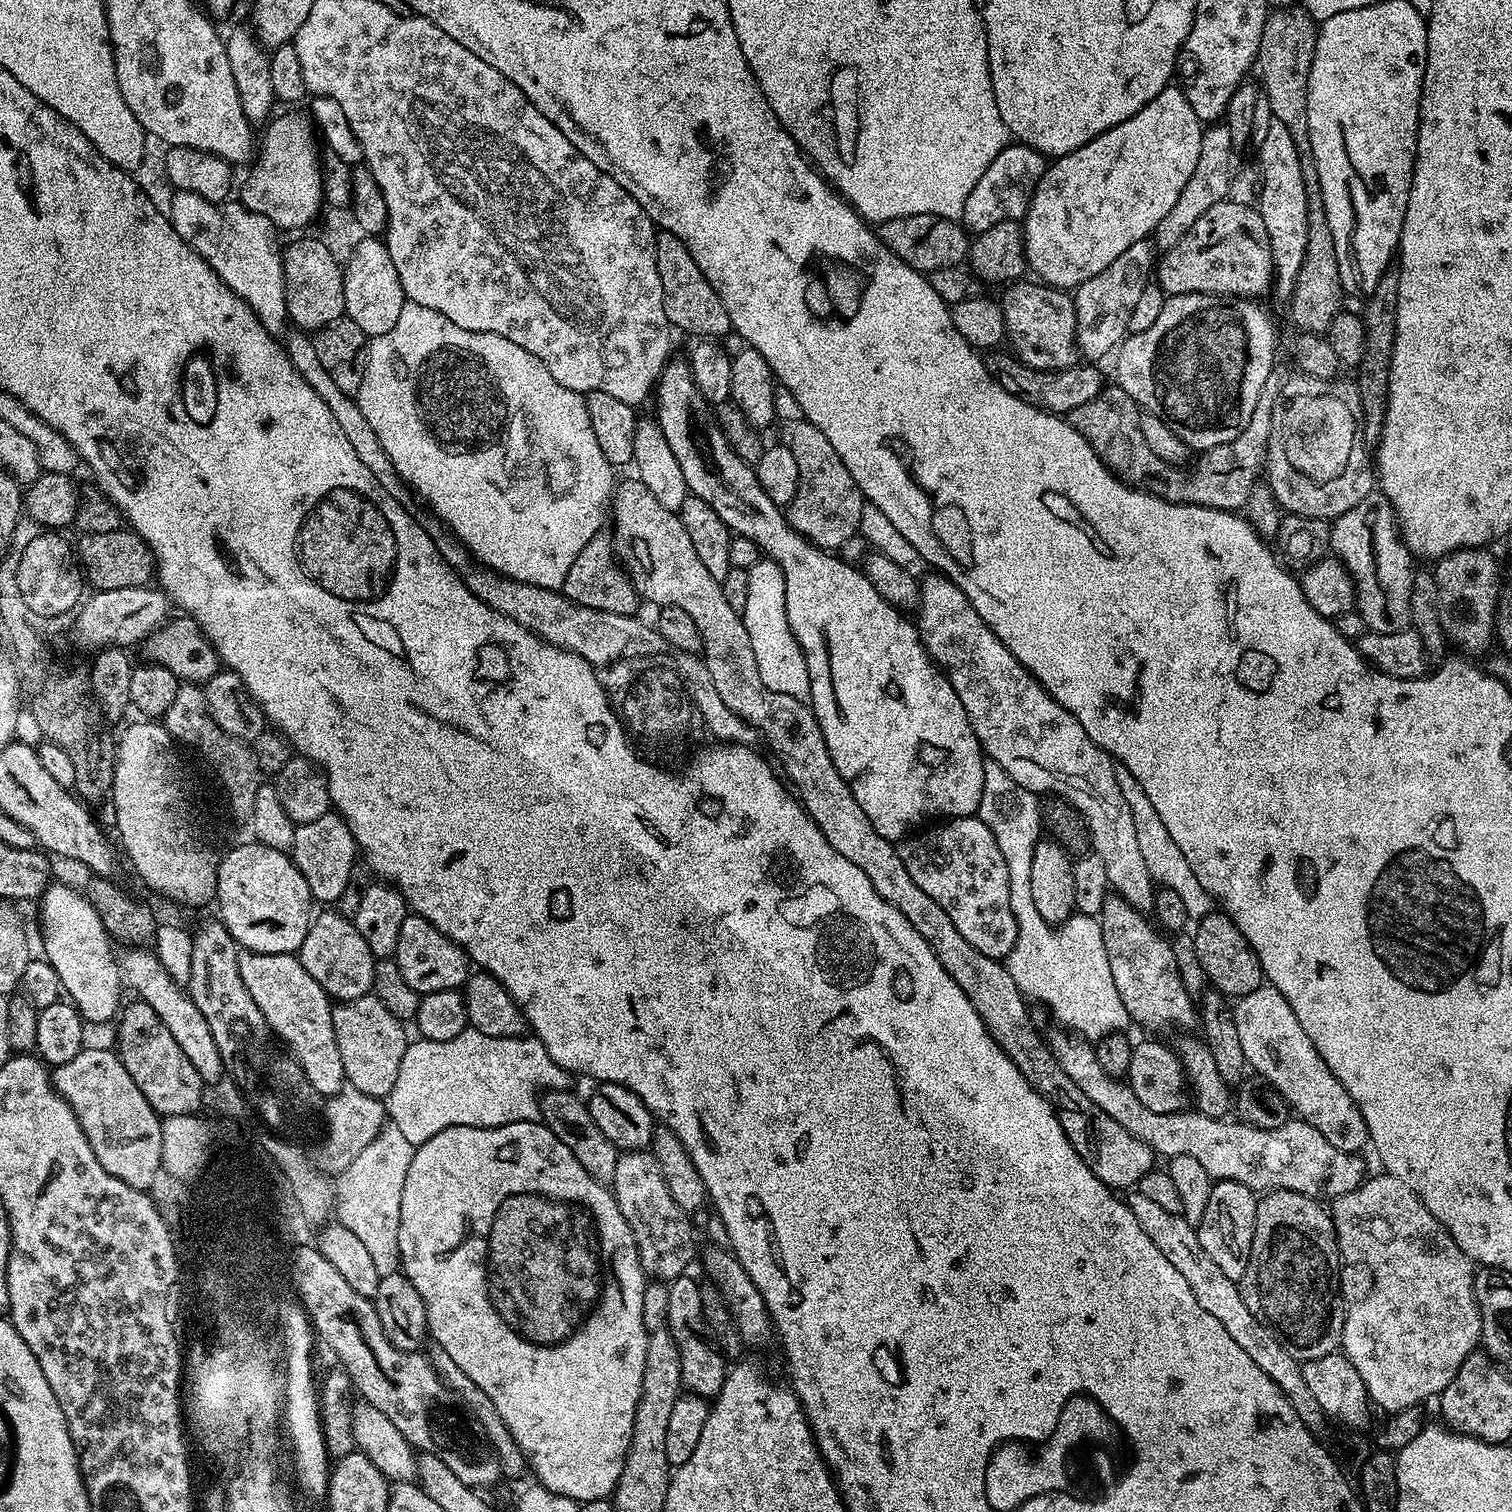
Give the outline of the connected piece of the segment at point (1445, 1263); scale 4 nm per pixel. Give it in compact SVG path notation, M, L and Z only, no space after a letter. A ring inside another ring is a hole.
M1389 1174L1389 1176L1369 1175L1364 1183L1359 1184L1354 1190L1335 1197L1331 1201L1330 1211L1341 1258L1348 1255L1350 1260L1362 1260L1364 1263L1372 1264L1373 1271L1376 1272L1376 1287L1374 1287L1372 1295L1364 1298L1362 1302L1357 1302L1351 1308L1351 1315L1344 1315L1344 1329L1340 1339L1342 1351L1350 1362L1354 1362L1354 1370L1358 1370L1358 1374L1362 1374L1362 1382L1366 1382L1368 1397L1379 1411L1381 1408L1384 1414L1391 1414L1400 1412L1403 1408L1423 1405L1425 1403L1423 1400L1431 1392L1432 1395L1438 1394L1446 1386L1450 1386L1450 1382L1458 1374L1462 1362L1466 1362L1468 1355L1477 1351L1478 1345L1481 1343L1482 1318L1480 1317L1480 1307L1476 1301L1477 1269L1474 1267L1474 1262L1461 1250L1458 1242L1454 1242L1452 1235L1440 1225L1438 1218L1434 1218L1434 1214L1430 1214L1430 1210L1426 1210L1426 1206L1416 1197L1414 1190L1410 1190L1410 1186L1406 1182L1398 1182L1395 1174Z

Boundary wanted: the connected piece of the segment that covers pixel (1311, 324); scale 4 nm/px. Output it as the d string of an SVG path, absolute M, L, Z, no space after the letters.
M1289 6L1269 11L1268 21L1262 30L1260 49L1256 52L1255 67L1258 72L1260 68L1259 83L1262 85L1263 94L1270 100L1273 120L1282 122L1282 126L1290 130L1290 138L1294 138L1298 162L1302 162L1302 182L1306 182L1306 254L1290 293L1292 316L1301 324L1299 327L1303 331L1324 334L1335 316L1341 313L1340 303L1346 300L1346 293L1340 285L1338 258L1334 254L1334 234L1330 234L1326 202L1322 202L1322 186L1318 182L1318 166L1314 166L1314 150L1310 146L1308 79L1310 66L1314 62L1317 31L1317 21L1304 8Z

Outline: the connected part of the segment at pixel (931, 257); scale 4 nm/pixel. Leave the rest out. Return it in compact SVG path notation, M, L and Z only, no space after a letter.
M910 214L879 221L878 235L891 252L906 262L906 266L925 274L943 268L959 268L968 258L970 236L963 223L938 214Z

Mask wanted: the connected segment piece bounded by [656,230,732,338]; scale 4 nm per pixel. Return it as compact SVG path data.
M663 230L656 233L656 257L658 278L662 278L662 298L666 306L666 318L677 333L685 332L691 338L724 338L732 332L730 314L722 306L722 298L706 282L706 274L698 270L698 262L690 250L674 234Z

